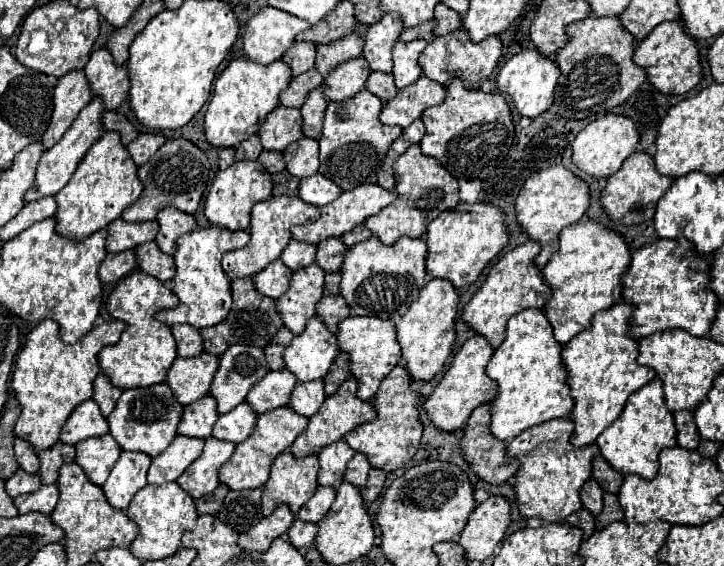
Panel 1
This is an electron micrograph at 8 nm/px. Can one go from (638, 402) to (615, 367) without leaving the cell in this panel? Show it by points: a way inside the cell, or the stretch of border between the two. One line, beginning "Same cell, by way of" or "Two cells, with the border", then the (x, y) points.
Two cells, with the border (595, 444), (597, 437), (613, 421), (616, 421), (621, 416), (627, 399), (656, 376)

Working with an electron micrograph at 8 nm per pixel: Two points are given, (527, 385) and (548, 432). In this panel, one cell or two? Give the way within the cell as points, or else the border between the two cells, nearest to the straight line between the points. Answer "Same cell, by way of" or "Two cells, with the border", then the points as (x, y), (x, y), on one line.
Two cells, with the border (506, 444), (531, 427), (536, 427), (541, 425), (541, 423), (555, 419), (568, 418)

